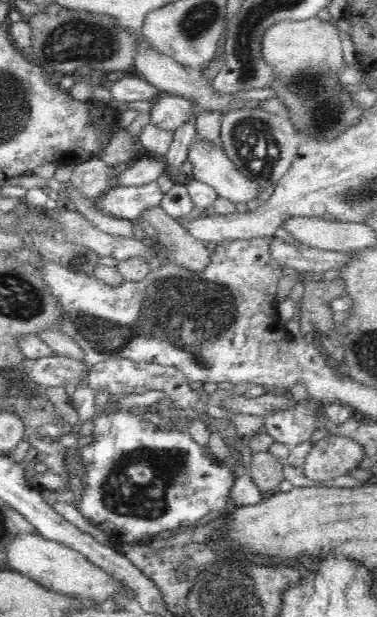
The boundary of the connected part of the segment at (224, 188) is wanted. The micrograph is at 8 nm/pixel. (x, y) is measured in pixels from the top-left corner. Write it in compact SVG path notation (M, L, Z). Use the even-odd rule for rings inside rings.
M196 140L189 148L188 158L193 166L192 178L215 187L218 197L235 204L249 204L261 198L264 190L258 178L243 175L223 149Z

